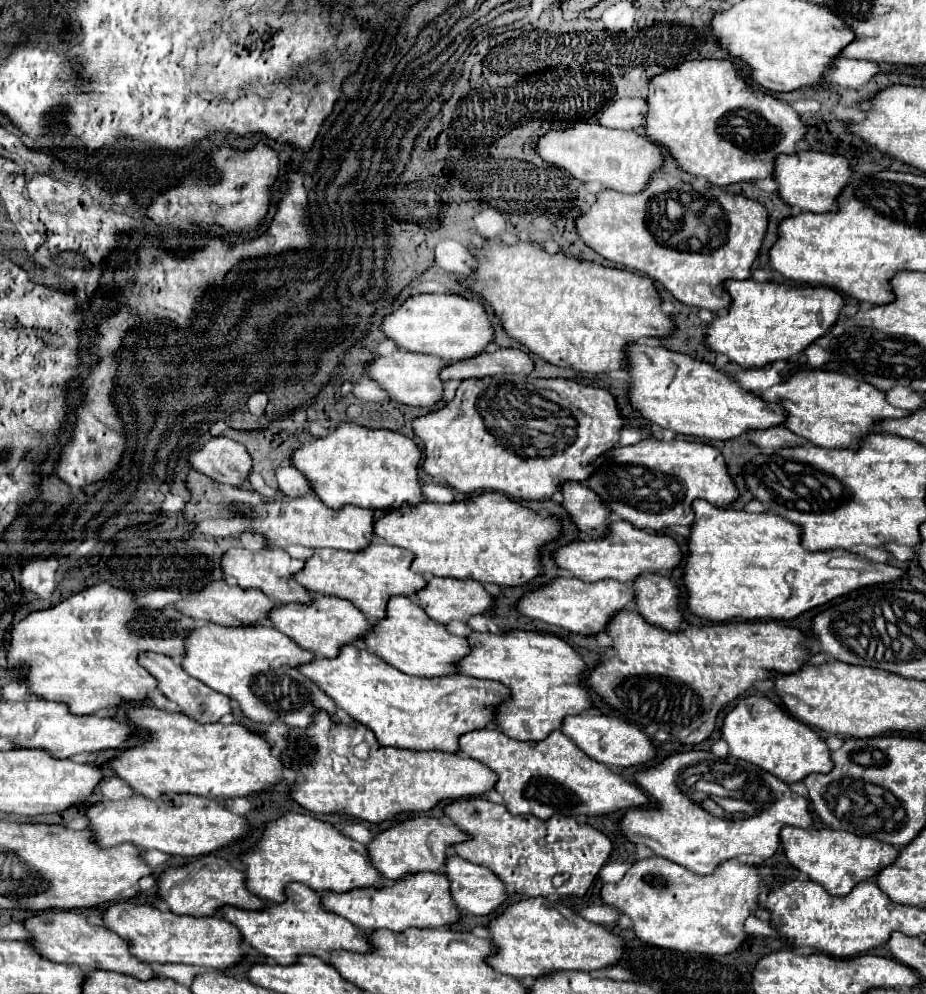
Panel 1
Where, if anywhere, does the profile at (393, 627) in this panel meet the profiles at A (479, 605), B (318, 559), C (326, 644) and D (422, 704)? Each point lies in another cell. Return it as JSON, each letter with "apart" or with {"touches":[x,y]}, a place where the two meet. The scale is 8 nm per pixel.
{"A":{"touches":[426,612]},"B":{"touches":[387,605]},"C":{"touches":[367,633]},"D":{"touches":[402,670]}}

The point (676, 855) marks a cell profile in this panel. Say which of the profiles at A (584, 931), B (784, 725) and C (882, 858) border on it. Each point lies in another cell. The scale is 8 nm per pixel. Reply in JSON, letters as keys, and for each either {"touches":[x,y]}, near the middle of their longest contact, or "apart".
{"A":"apart","B":{"touches":[780,779]},"C":{"touches":[791,826]}}

